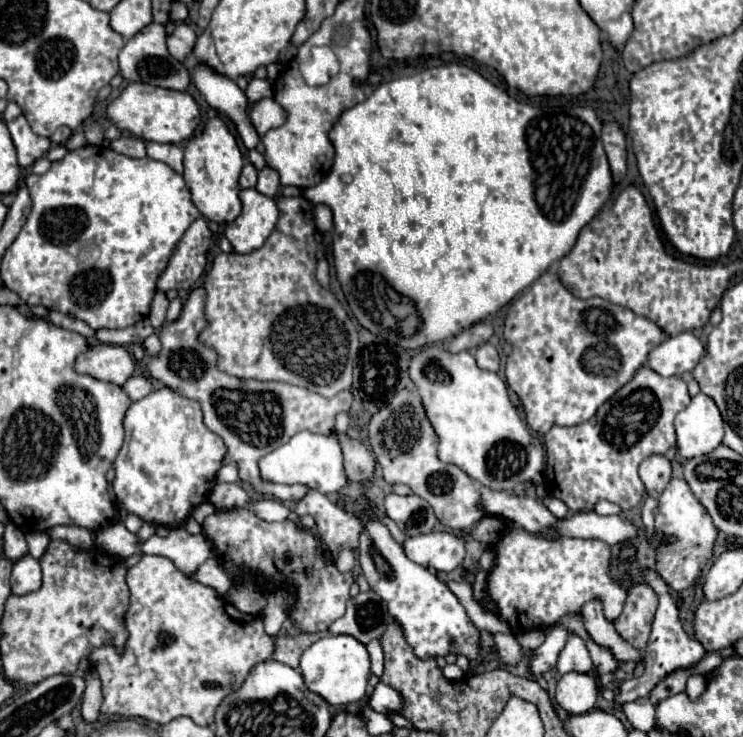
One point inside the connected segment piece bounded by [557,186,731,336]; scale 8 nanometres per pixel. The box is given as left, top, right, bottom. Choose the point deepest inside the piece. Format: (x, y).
(619, 256)

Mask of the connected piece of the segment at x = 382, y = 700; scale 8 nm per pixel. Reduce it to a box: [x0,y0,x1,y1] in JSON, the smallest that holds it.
[369,682,403,714]

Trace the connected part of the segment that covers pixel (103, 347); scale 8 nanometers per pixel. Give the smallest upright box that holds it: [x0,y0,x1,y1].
[75,344,135,386]

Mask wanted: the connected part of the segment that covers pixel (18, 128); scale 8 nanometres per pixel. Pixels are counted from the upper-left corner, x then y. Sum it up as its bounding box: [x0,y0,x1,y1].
[7,116,51,168]

